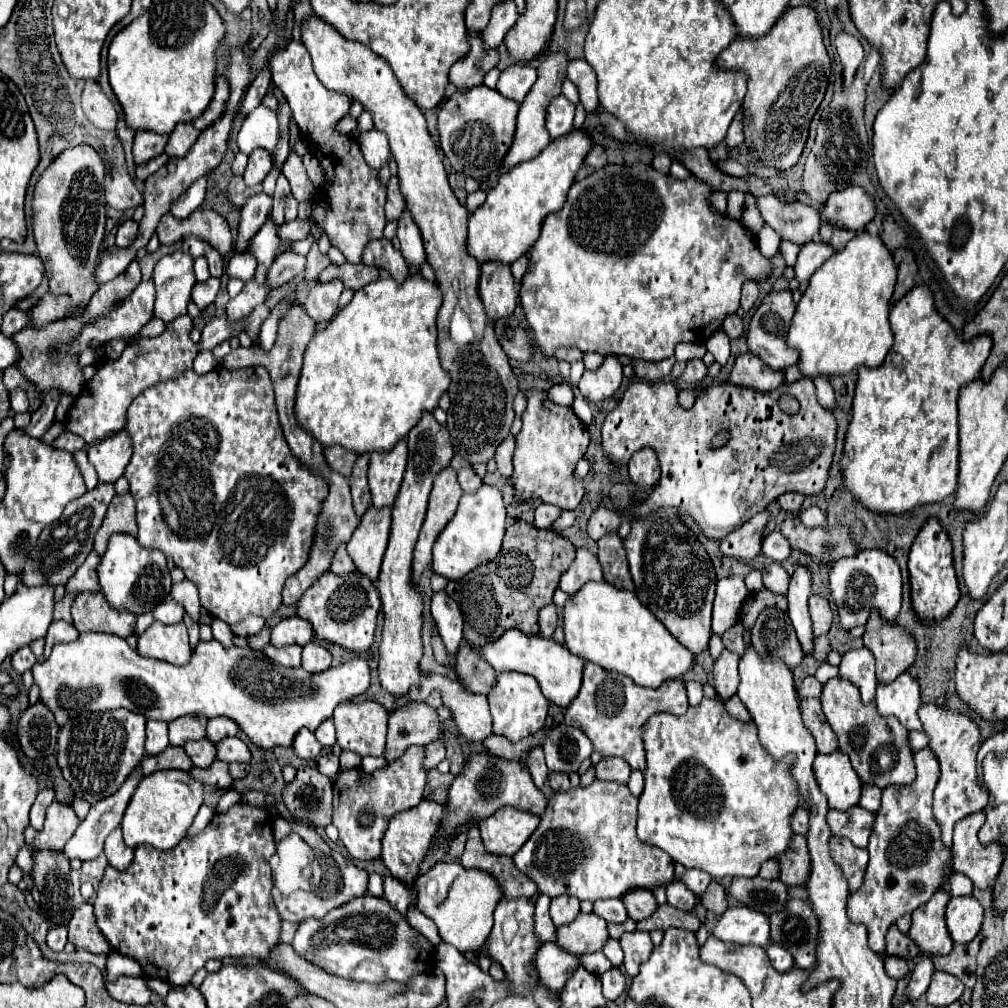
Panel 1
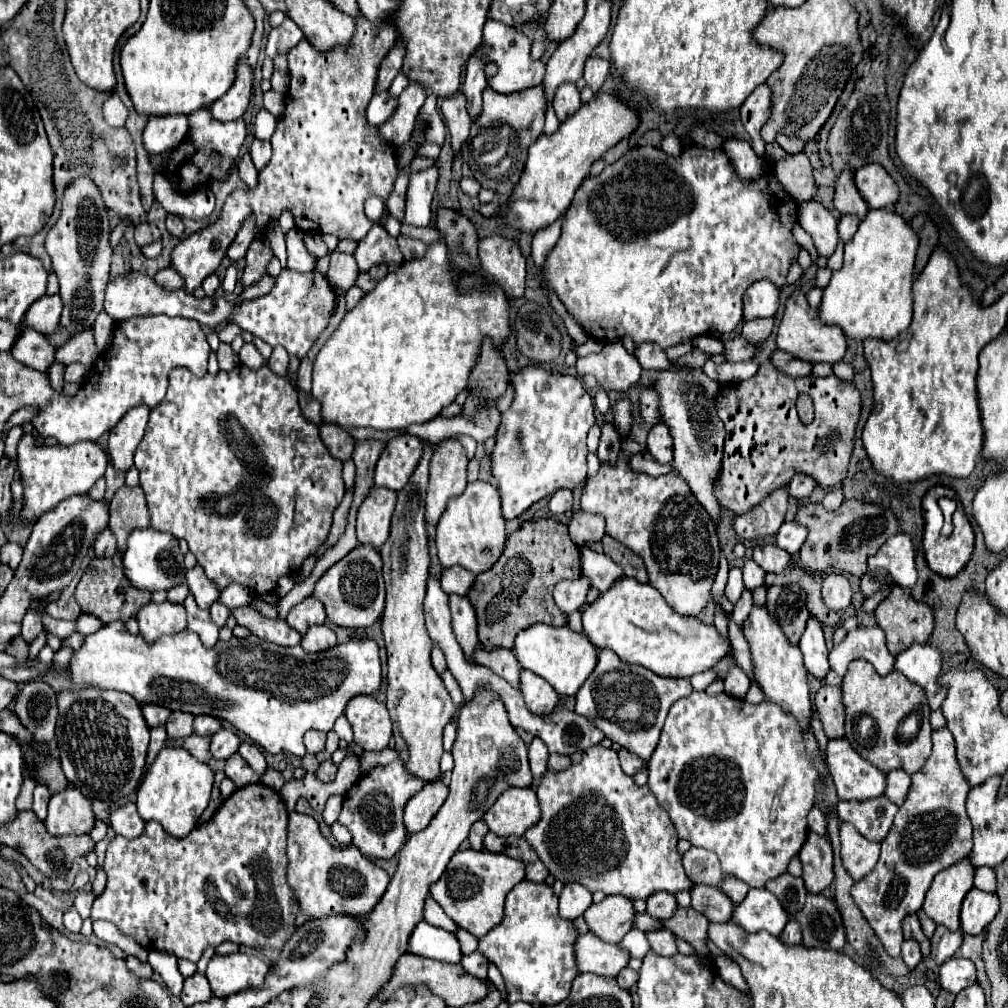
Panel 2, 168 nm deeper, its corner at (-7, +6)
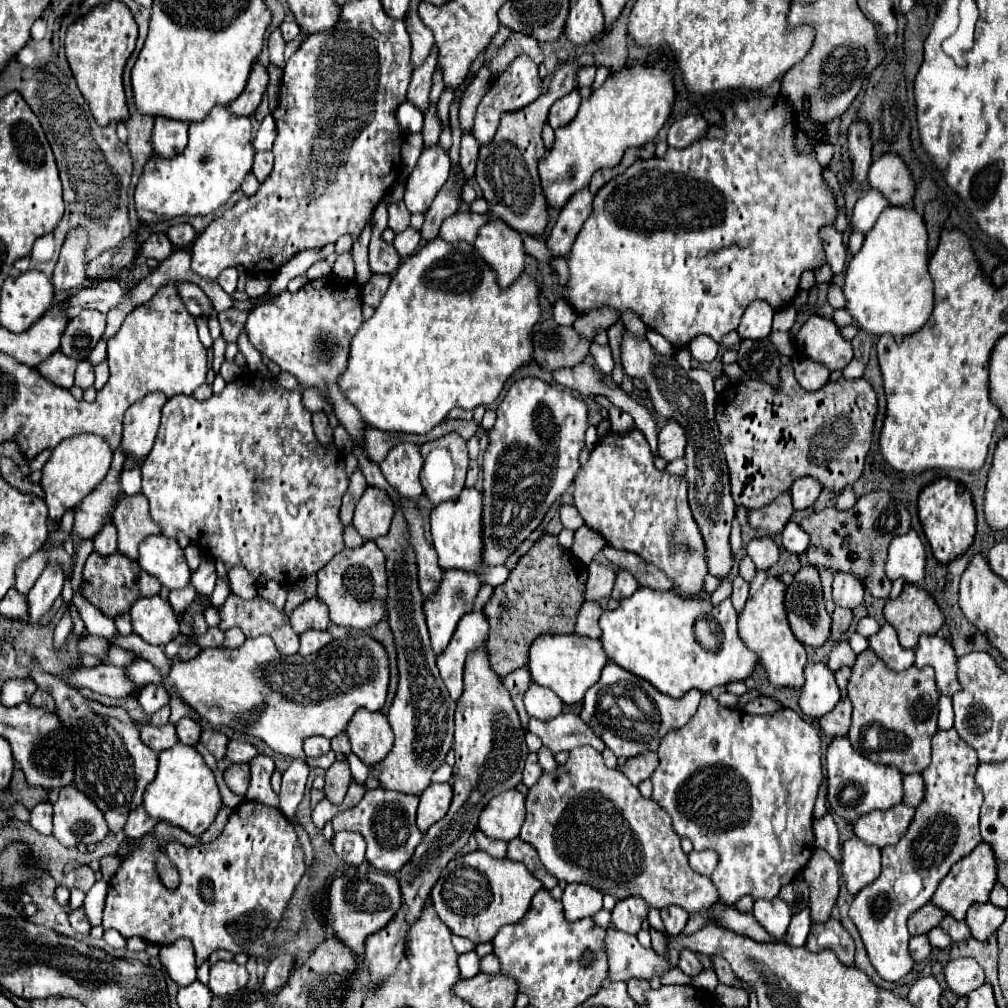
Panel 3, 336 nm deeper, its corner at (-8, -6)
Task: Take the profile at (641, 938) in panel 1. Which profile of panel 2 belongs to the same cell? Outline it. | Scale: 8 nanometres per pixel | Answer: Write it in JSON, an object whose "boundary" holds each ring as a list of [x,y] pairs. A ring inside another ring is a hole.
{"boundary":[[[656,929],[656,931],[646,931],[646,939],[650,943],[650,949],[658,955],[674,955],[676,945],[674,945],[674,933],[666,929]]]}

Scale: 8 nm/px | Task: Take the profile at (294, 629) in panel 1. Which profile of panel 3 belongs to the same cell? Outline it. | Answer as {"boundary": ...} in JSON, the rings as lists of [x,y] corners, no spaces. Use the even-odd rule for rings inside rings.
{"boundary":[[[309,599],[301,603],[291,613],[291,627],[301,635],[307,629],[327,629],[329,625],[329,609],[319,599]]]}

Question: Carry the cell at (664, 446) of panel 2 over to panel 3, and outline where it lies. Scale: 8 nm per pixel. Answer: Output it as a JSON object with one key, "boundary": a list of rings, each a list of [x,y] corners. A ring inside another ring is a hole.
{"boundary":[[[669,419],[665,427],[659,431],[659,455],[667,463],[671,463],[677,457],[683,457],[685,445],[687,445],[685,429],[675,419]]]}

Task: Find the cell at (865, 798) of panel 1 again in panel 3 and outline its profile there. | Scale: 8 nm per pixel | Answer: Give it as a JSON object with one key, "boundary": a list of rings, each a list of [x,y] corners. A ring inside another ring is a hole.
{"boundary":[[[921,773],[905,775],[903,781],[905,781],[905,799],[903,799],[903,803],[911,805],[911,807],[917,807],[923,801],[923,795],[925,795],[925,783],[923,783]]]}

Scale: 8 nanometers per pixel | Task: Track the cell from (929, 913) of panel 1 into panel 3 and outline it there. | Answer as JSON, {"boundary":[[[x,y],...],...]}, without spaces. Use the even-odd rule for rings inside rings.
{"boundary":[[[979,843],[977,849],[973,849],[969,853],[969,857],[963,857],[963,861],[957,861],[951,867],[947,877],[939,883],[939,887],[935,891],[933,903],[939,905],[947,915],[951,915],[955,919],[963,919],[967,909],[973,903],[989,901],[989,893],[995,883],[997,883],[997,861],[995,861],[993,849],[987,847],[987,843]]]}

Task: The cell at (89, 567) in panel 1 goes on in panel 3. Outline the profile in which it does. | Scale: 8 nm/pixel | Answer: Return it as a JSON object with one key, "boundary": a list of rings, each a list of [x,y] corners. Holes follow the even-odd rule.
{"boundary":[[[113,523],[105,525],[93,539],[95,551],[101,555],[111,555],[117,551],[117,529]]]}

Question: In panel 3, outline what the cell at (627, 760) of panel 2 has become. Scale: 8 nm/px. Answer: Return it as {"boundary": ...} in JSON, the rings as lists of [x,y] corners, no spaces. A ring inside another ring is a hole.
{"boundary":[[[641,753],[641,755],[635,755],[633,759],[627,759],[621,771],[627,775],[627,779],[633,785],[639,785],[641,781],[651,777],[651,773],[657,769],[657,763],[659,763],[657,753]]]}

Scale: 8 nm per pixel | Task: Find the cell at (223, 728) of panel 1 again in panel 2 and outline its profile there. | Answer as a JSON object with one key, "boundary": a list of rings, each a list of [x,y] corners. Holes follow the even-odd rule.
{"boundary":[[[198,715],[194,719],[194,731],[198,735],[214,735],[218,729],[222,729],[222,721],[218,717],[210,717],[210,715]]]}

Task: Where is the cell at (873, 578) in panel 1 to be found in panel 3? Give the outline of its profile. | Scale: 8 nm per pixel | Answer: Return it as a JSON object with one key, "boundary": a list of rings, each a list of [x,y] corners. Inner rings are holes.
{"boundary":[[[915,529],[899,535],[889,545],[887,577],[903,577],[907,583],[921,583],[925,575],[925,545]]]}

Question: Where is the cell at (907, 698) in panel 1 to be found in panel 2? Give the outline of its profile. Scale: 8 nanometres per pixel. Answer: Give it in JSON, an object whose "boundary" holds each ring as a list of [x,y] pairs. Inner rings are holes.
{"boundary":[[[914,643],[910,649],[902,651],[896,657],[894,669],[896,673],[902,673],[910,683],[920,685],[926,693],[930,711],[936,711],[942,707],[942,701],[946,697],[946,691],[938,687],[938,675],[940,675],[940,653],[932,645],[918,645]]]}

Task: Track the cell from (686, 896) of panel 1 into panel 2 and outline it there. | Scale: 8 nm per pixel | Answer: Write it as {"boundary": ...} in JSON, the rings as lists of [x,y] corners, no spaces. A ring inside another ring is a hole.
{"boundary":[[[694,885],[690,889],[692,895],[692,907],[706,915],[712,923],[724,923],[730,921],[734,905],[732,901],[720,891],[720,887],[708,887],[708,885]]]}

